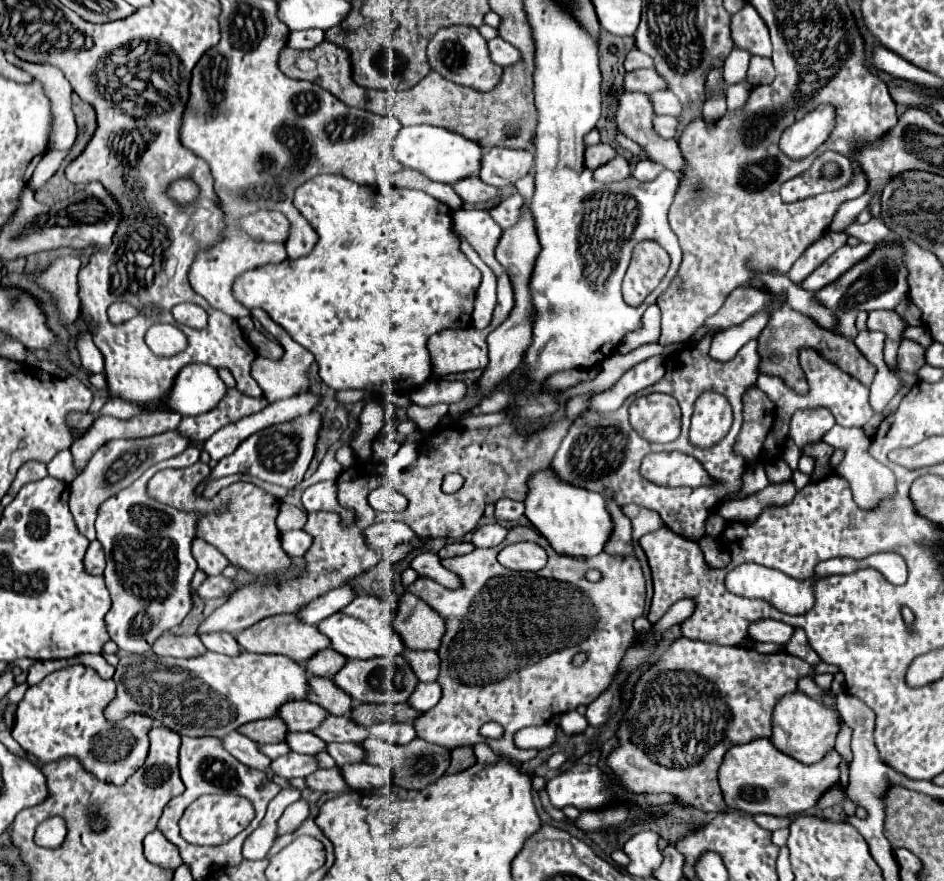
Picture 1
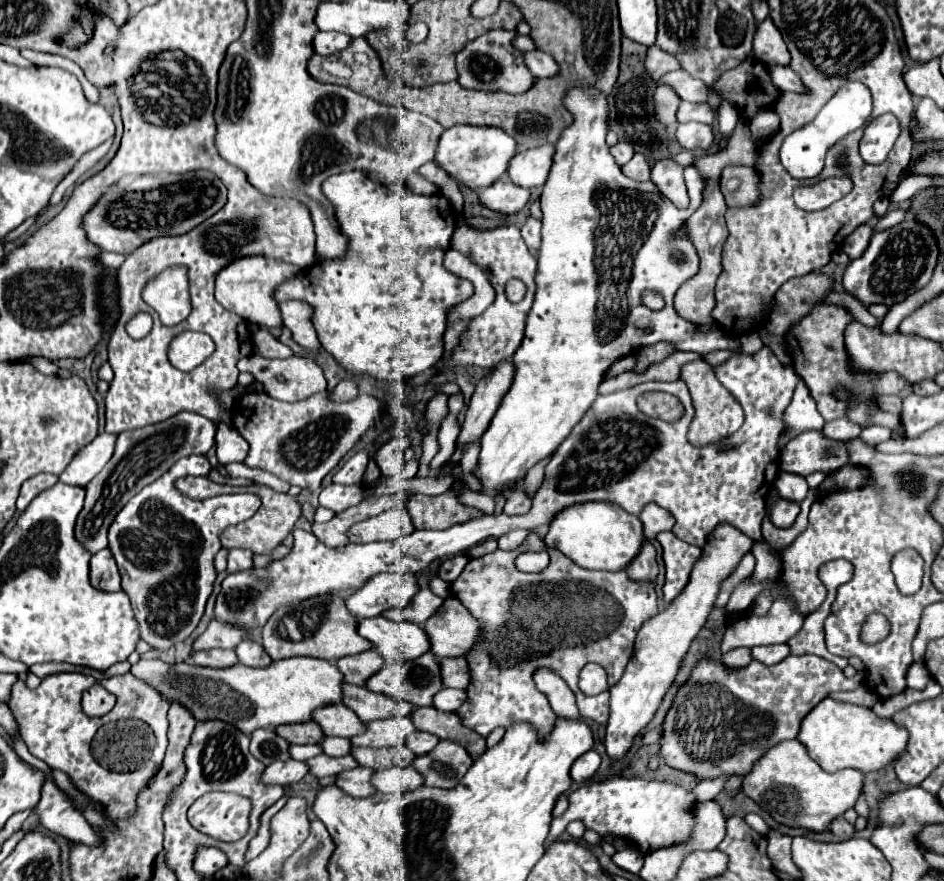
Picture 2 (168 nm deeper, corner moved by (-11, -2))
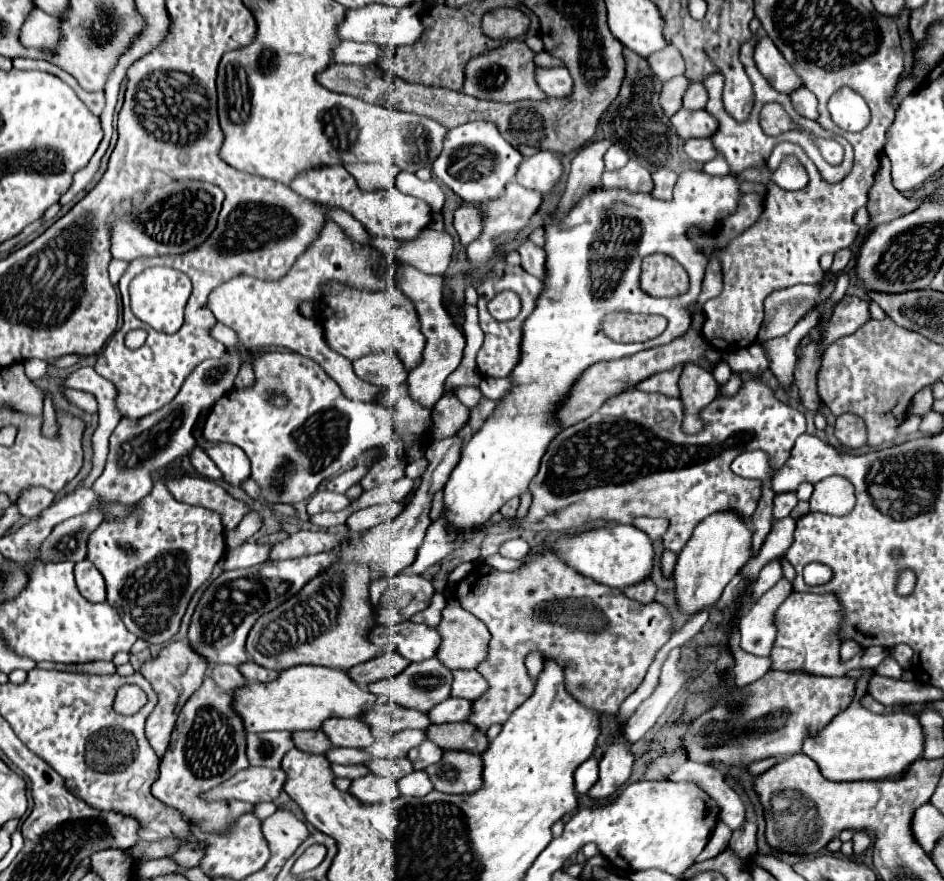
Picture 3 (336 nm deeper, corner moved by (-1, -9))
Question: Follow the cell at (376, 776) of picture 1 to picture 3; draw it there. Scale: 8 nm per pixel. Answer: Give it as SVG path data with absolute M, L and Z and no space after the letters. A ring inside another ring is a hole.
M413 771L409 777L403 777L399 781L399 789L403 795L425 795L433 791L433 783L429 781L429 775L425 771Z

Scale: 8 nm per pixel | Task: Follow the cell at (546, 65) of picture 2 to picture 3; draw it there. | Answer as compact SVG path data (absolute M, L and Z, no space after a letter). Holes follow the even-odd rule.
M537 67L537 83L549 97L563 99L573 93L573 79L565 67Z

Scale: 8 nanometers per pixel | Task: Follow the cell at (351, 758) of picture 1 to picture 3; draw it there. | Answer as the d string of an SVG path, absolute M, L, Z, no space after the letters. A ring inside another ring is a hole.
M373 759L367 763L367 767L375 775L393 777L393 779L401 779L413 773L413 765L409 759Z

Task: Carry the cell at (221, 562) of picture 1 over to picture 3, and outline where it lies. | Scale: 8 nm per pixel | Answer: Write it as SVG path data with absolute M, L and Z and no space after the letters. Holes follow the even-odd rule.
M247 541L237 549L229 549L225 557L219 561L221 569L245 569L253 565L261 565L269 559L271 545L259 545L255 541Z

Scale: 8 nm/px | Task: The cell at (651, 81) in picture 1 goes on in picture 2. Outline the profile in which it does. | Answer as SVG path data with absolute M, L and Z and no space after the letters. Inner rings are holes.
M675 70L671 74L665 74L659 84L671 86L675 94L679 94L681 100L687 102L705 102L707 100L707 86L703 88L703 82L689 76L685 70Z

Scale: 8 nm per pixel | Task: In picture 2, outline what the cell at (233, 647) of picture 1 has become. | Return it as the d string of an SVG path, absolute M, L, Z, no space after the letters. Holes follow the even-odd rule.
M243 640L243 642L239 642L239 646L235 648L235 652L237 652L239 662L245 664L245 666L261 668L261 666L269 666L271 664L271 658L263 650L263 646L259 642L255 642L255 640Z

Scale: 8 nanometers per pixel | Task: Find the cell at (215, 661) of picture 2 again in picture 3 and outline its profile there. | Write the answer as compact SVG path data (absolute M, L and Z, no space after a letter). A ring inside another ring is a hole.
M215 665L211 669L211 677L215 679L215 683L225 689L227 693L233 693L235 689L241 689L247 685L247 679L239 673L237 667L233 665Z

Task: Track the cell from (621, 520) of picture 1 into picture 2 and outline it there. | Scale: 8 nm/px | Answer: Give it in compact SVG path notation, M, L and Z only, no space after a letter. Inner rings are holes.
M645 540L643 550L635 556L635 562L625 568L629 578L633 580L655 580L657 576L657 562L655 562L655 548Z

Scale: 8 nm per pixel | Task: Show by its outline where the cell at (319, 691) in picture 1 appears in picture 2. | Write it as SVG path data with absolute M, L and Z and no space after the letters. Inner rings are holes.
M353 684L343 686L343 704L351 708L361 722L391 716L409 716L413 710L413 706L407 702L395 702L393 698L375 694L365 686L353 686Z

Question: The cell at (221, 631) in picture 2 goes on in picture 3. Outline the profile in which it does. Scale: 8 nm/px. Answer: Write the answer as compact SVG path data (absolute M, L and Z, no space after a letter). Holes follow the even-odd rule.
M175 641L175 643L165 645L155 659L149 659L141 665L141 673L147 677L147 681L151 683L151 687L155 689L155 693L159 697L153 713L149 713L147 723L145 723L147 739L159 757L163 757L163 753L167 751L169 735L173 731L177 715L179 715L183 703L189 699L189 695L201 685L201 681L205 677L205 669L207 669L207 661L201 655L197 655L189 647L187 641Z

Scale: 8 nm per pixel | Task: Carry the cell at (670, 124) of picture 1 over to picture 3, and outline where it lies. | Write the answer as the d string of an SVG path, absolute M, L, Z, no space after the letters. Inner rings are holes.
M687 139L683 149L693 161L699 161L699 163L707 163L717 155L717 149L713 147L711 139Z

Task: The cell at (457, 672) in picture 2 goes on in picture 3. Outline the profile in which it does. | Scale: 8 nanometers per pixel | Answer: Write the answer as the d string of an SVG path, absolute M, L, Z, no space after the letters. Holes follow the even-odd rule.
M453 671L453 697L463 697L469 701L479 699L483 693L487 693L489 683L479 671Z

